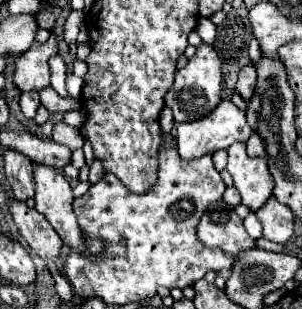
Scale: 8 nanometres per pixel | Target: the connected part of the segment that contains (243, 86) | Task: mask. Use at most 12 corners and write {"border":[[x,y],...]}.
{"border":[[253,63],[239,73],[237,93],[249,101],[257,85]]}

